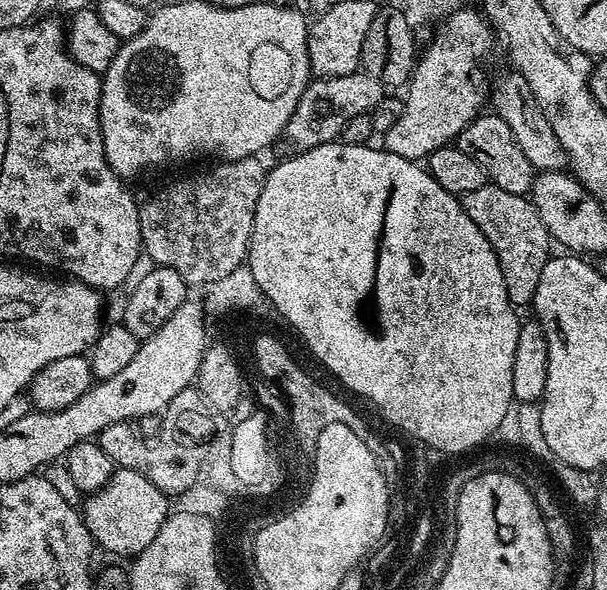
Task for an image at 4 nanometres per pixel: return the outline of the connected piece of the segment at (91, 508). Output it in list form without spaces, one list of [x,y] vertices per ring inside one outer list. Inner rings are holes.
[[[134,468],[115,469],[105,487],[91,493],[85,500],[82,504],[83,520],[91,539],[101,549],[127,558],[144,551],[170,515],[170,500],[166,493]]]

